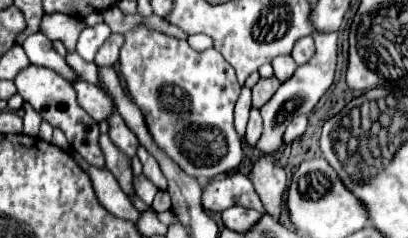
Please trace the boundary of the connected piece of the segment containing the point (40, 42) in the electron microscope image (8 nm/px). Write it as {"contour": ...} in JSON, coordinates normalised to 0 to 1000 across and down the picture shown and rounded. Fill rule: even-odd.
{"contour":[[[100,134],[76,143],[76,151],[56,176],[56,210],[66,218],[76,269],[125,286],[125,294],[135,294],[145,319],[154,319],[154,328],[169,336],[169,345],[194,345],[194,336],[199,336],[194,311],[159,261],[159,244],[135,218],[130,176],[125,176],[110,143],[100,143]]]}

